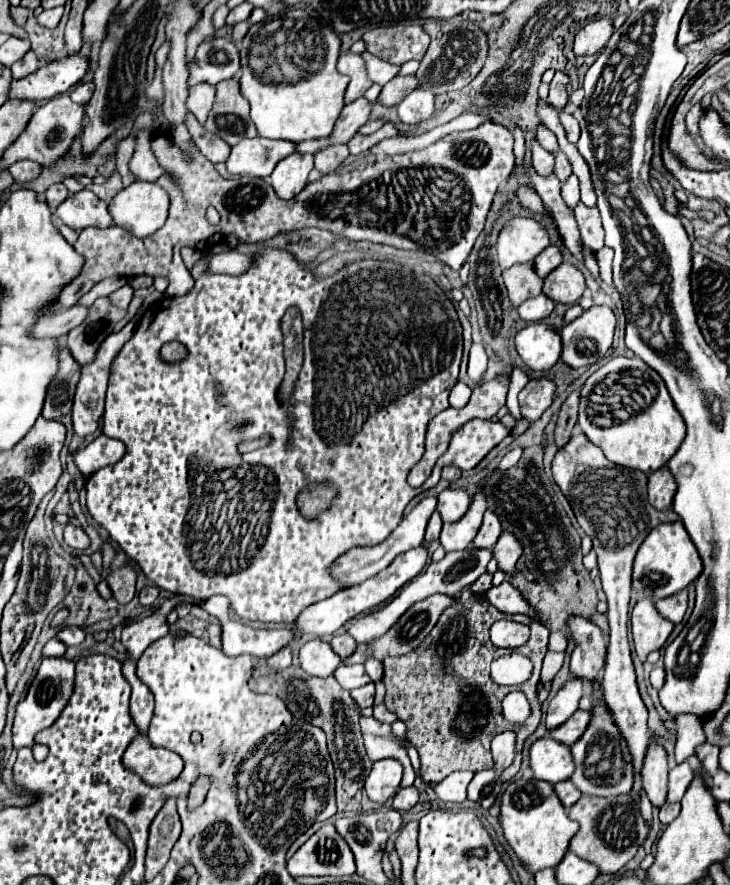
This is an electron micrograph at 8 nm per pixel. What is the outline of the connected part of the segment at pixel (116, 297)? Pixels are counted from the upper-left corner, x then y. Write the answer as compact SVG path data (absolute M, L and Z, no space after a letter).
M129 284L121 286L119 290L115 290L115 292L111 294L111 302L117 304L117 306L121 306L121 308L127 308L129 302L131 302L131 298L133 298L133 288L131 288Z

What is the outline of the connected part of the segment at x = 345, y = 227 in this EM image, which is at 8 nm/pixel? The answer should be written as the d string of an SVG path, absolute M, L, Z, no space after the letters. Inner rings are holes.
M485 122L479 128L469 130L469 136L467 136L467 132L451 132L445 138L441 138L439 142L435 142L423 150L387 156L385 160L377 160L373 166L367 166L365 170L353 170L353 172L343 172L343 174L337 174L337 172L325 174L317 182L307 184L295 198L281 200L281 198L277 198L275 190L271 188L271 184L267 180L261 180L255 176L239 176L233 180L225 180L223 176L217 174L213 164L205 156L199 154L197 148L193 148L193 156L195 156L193 162L185 162L185 158L177 150L177 146L173 146L173 140L167 138L167 134L163 134L163 132L155 134L151 146L153 146L157 160L179 178L179 186L173 184L173 180L169 176L163 176L157 180L159 186L169 190L169 196L171 196L171 208L169 208L169 218L167 218L165 226L147 238L123 234L123 230L119 226L111 226L105 230L101 230L101 228L81 230L79 238L75 242L75 250L85 258L85 266L83 266L81 274L61 292L61 298L59 298L61 308L69 308L71 304L77 304L77 300L83 294L87 294L97 282L101 282L103 278L114 276L126 276L127 278L138 275L153 278L166 277L169 280L166 296L185 296L193 290L193 278L191 278L189 270L185 268L185 264L181 262L179 250L183 246L189 246L195 250L203 250L203 248L209 250L217 242L225 240L225 234L231 234L231 232L237 234L241 242L263 242L263 240L269 240L281 232L293 232L293 230L301 230L307 226L315 226L315 228L333 230L333 234L337 234L341 238L349 238L349 240L369 240L369 242L389 244L389 246L403 248L403 250L429 252L437 260L447 264L451 270L459 270L465 264L469 252L473 250L477 236L483 230L485 216L491 208L491 202L493 202L493 196L495 196L499 184L509 178L509 174L513 170L513 162L515 162L513 160L513 136L511 136L511 132L499 124ZM209 206L215 206L217 212L221 214L221 222L215 226L207 222L207 208Z

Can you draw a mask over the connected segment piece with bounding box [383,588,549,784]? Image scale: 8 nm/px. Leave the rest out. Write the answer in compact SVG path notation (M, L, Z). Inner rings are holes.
M469 588L461 590L457 598L453 598L453 604L443 610L439 622L429 632L421 648L417 648L409 656L399 658L385 658L385 674L383 682L387 686L385 704L387 708L397 714L399 720L407 726L407 740L417 748L421 758L421 778L423 782L441 782L445 776L457 770L487 770L493 766L489 744L491 740L505 732L513 730L517 734L517 758L503 772L503 780L511 780L519 768L521 768L521 750L525 740L535 732L539 720L541 720L541 704L537 702L537 686L539 686L539 674L541 674L541 662L547 652L549 642L549 630L531 618L525 618L521 614L505 614L499 612L491 602L487 602L483 596L473 594ZM509 618L519 620L521 624L527 624L531 628L531 636L527 644L523 644L517 652L525 654L533 662L533 674L531 678L521 686L521 690L527 694L527 700L531 704L531 716L523 724L511 724L501 714L501 700L513 692L519 690L515 686L499 686L489 676L489 664L507 654L507 650L497 648L489 640L489 626L495 620Z

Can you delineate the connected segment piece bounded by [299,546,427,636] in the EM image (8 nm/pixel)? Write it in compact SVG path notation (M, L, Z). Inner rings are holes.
M423 546L419 548L413 548L413 550L407 550L403 554L399 554L385 570L381 570L377 576L357 584L357 586L351 586L347 590L341 590L337 594L333 594L331 598L327 600L321 600L313 606L309 606L301 618L299 618L299 634L313 634L313 636L327 636L327 634L335 634L347 620L355 618L357 614L365 612L365 610L371 610L379 604L383 604L385 600L389 600L403 584L407 584L409 580L413 580L425 566L425 560L427 560L427 550Z

